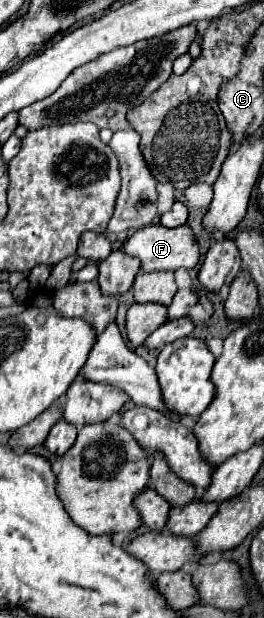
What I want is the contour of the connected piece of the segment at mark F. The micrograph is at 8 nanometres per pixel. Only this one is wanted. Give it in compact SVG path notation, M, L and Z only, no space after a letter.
M161 224L145 226L137 230L123 246L125 254L131 254L141 260L143 272L159 272L159 270L177 270L177 268L193 268L199 262L199 246L191 226L183 224L179 228L165 228Z

